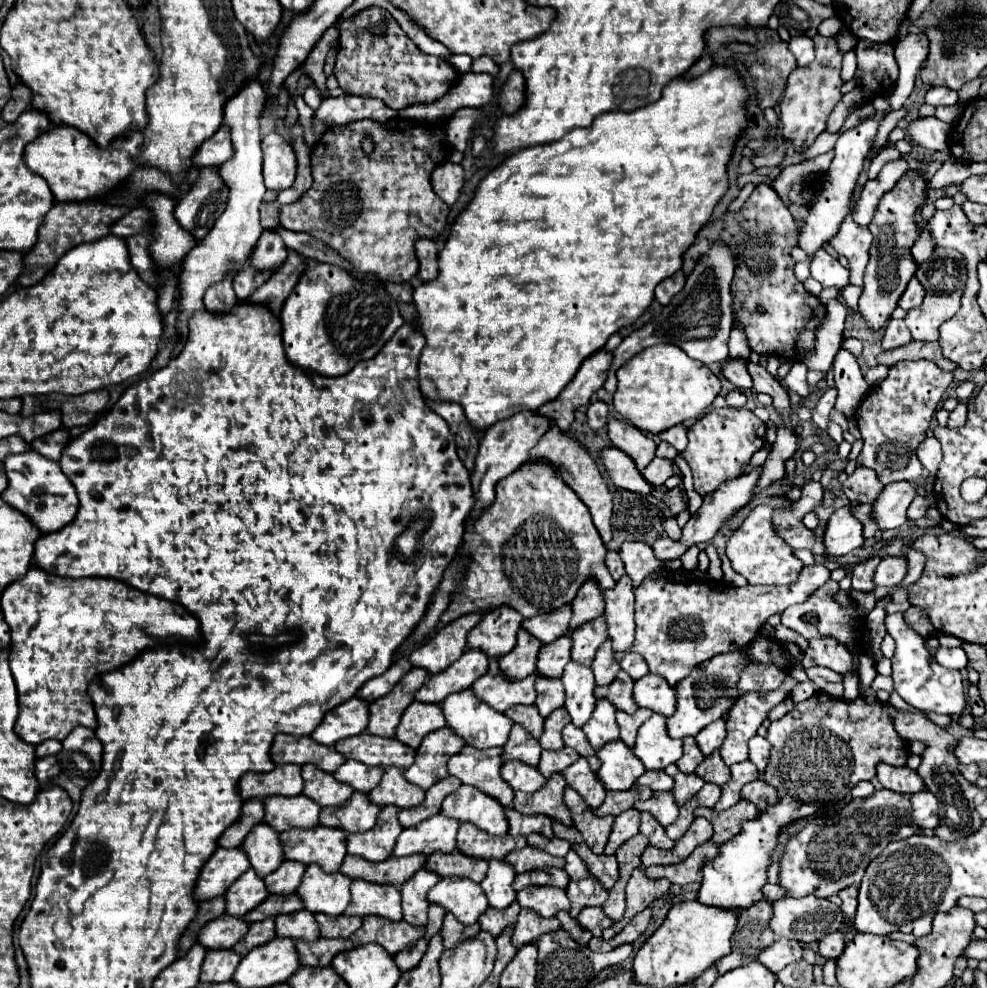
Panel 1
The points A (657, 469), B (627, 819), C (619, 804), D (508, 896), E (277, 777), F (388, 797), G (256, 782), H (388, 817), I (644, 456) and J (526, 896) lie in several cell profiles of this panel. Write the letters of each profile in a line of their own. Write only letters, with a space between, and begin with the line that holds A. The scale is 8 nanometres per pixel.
A
B
C
D
E G
F
H
I
J

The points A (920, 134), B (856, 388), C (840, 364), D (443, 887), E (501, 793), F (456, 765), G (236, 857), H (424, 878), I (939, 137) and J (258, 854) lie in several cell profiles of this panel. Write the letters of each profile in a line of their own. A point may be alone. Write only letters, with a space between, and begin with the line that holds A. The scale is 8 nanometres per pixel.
A I
B C
D
E F
G
H
J

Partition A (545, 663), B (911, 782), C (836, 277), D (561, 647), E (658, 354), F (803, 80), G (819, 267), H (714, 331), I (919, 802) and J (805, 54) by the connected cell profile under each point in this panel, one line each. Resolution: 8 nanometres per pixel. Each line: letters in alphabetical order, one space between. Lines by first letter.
A D
B
C G
E
F
H
I
J

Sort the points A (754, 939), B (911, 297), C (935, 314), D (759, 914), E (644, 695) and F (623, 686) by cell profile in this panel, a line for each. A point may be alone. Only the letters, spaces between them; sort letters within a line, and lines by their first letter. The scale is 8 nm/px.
A D
B
C
E
F

